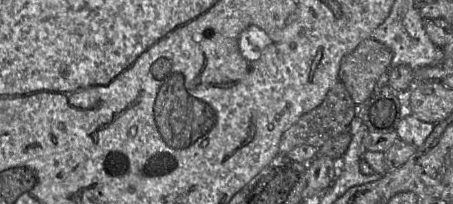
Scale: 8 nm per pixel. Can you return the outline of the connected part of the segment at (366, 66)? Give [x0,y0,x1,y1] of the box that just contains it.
[339,38,392,105]

